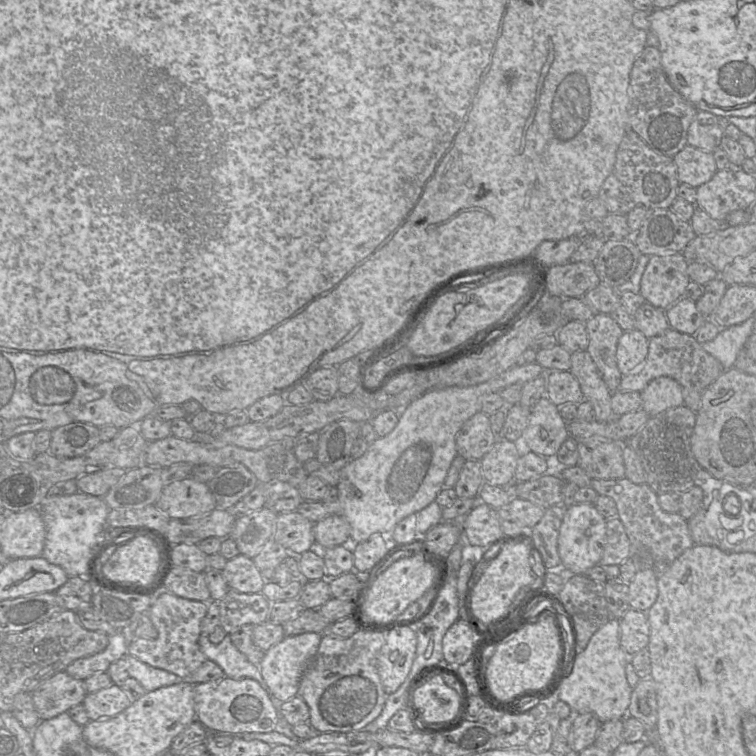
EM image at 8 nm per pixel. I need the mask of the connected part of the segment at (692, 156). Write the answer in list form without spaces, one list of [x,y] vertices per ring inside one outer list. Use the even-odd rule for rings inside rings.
[[[689,144],[673,159],[679,182],[694,188],[708,182],[718,170],[713,152],[705,152]]]

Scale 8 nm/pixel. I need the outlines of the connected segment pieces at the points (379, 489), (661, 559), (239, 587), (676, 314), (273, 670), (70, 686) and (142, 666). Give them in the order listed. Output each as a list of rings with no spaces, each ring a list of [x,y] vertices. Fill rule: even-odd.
[[[536,362],[515,365],[501,375],[478,385],[430,389],[400,410],[399,421],[395,428],[371,443],[361,457],[350,460],[340,472],[337,488],[342,515],[351,525],[350,545],[363,542],[374,534],[391,534],[401,520],[418,513],[434,502],[444,487],[452,461],[458,455],[456,437],[465,422],[480,412],[483,398],[488,394],[500,392],[512,384],[525,384],[545,373],[546,371]]]
[[[626,477],[619,479],[592,479],[591,487],[601,496],[614,500],[618,518],[624,525],[631,543],[631,558],[638,571],[638,560],[641,568],[652,568],[656,572],[665,571],[674,560],[694,542],[690,535],[688,520],[679,513],[665,512],[659,505],[658,495],[646,483],[635,484]]]
[[[242,554],[228,560],[222,574],[229,589],[241,593],[260,593],[267,582],[262,577],[253,559]]]
[[[684,297],[665,312],[670,328],[688,335],[695,336],[699,328],[708,320],[698,311],[696,302]]]
[[[314,632],[286,636],[265,652],[259,669],[264,682],[276,699],[285,702],[297,695],[301,677],[308,662],[316,654],[321,639],[322,634]]]
[[[65,671],[54,674],[31,692],[34,708],[41,720],[67,712],[71,707],[82,703],[86,694],[84,681],[71,677]]]
[[[129,654],[124,659],[129,676],[136,679],[147,692],[183,681],[176,674],[148,665]]]

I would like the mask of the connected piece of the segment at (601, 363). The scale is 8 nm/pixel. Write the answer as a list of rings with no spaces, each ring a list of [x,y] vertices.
[[[595,313],[585,325],[589,337],[588,353],[609,390],[612,393],[619,391],[623,375],[618,368],[616,351],[624,331],[609,314],[603,313]]]

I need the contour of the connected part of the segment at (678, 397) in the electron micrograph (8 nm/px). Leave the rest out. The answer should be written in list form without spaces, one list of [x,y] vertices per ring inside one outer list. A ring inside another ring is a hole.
[[[659,377],[641,391],[642,407],[650,417],[684,405],[682,386],[673,378]]]

